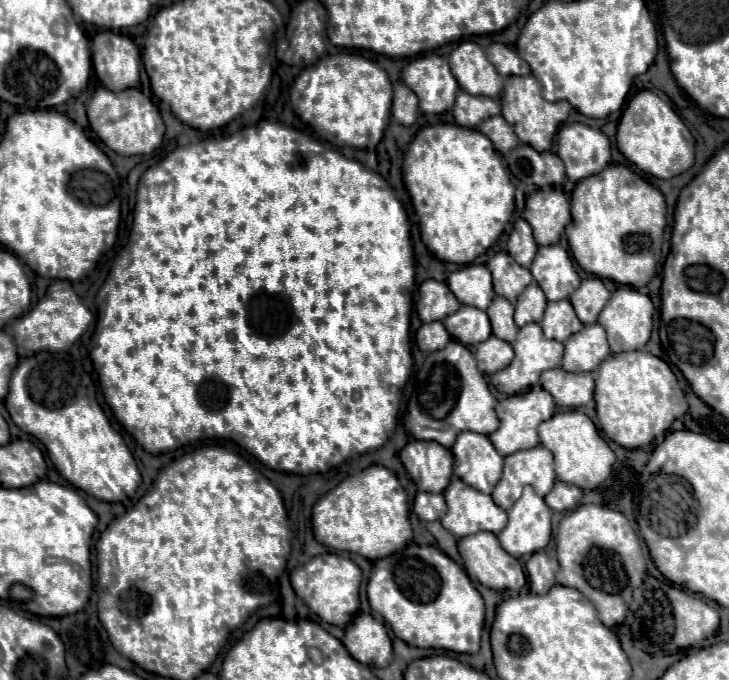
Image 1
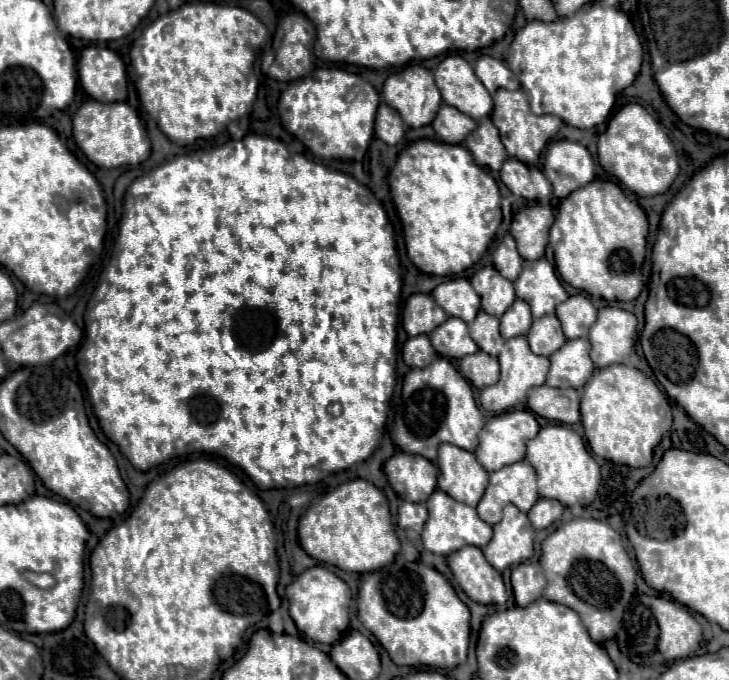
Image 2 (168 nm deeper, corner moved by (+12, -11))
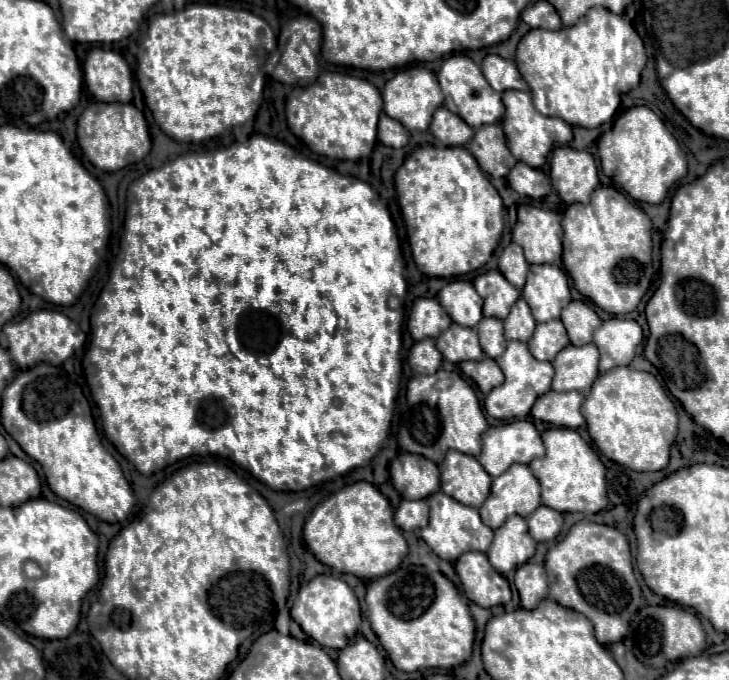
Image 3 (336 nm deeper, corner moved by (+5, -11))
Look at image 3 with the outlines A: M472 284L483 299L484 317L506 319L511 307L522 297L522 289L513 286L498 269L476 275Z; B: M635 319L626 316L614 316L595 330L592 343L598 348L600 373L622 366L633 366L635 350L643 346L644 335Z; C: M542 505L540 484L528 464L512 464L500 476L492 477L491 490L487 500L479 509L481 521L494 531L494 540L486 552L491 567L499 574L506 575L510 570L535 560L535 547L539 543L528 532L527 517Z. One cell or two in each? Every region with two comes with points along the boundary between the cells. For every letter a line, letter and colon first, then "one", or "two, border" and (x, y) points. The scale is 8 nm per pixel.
A: one
B: one
C: two, border (525, 519), (521, 515), (511, 514), (493, 530)

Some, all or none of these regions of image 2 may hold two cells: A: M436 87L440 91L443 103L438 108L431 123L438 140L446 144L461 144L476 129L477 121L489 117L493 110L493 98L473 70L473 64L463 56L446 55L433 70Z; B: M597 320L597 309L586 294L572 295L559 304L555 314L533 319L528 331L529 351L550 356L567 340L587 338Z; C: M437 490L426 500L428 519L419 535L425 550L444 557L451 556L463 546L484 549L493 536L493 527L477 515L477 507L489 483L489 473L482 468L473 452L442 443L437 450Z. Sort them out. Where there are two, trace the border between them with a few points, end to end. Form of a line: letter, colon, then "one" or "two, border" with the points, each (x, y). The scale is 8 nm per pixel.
A: two, border (443, 103), (445, 102), (456, 107), (476, 121)
B: two, border (554, 315), (557, 317), (563, 335), (567, 339)
C: two, border (437, 489), (445, 491), (461, 503), (474, 507)

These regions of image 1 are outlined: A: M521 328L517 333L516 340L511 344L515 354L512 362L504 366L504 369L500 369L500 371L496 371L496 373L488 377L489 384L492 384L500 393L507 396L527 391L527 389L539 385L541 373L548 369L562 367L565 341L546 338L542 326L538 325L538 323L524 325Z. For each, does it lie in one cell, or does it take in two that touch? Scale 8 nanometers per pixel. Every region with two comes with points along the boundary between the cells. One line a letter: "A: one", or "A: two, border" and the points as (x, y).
A: one

